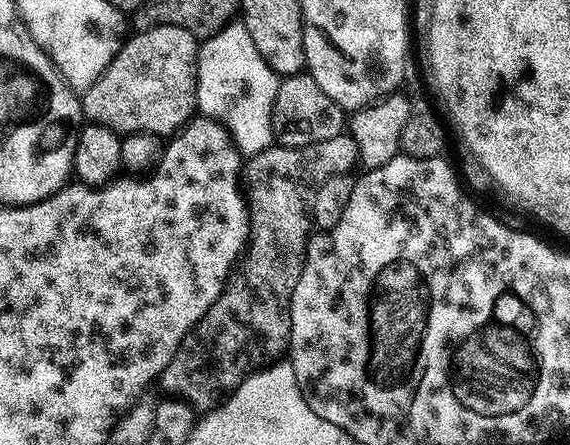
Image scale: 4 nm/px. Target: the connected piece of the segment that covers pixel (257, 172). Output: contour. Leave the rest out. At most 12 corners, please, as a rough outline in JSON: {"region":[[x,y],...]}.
{"region":[[345,132],[246,166],[254,229],[164,369],[216,409],[287,351],[314,196],[359,163]]}

